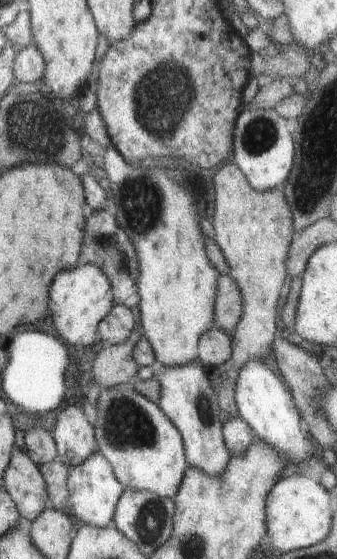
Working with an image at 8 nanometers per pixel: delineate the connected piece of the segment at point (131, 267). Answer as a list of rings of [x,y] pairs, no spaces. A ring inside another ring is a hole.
[[[100,210],[86,220],[84,242],[82,242],[82,250],[80,250],[80,258],[76,266],[86,264],[86,262],[99,267],[99,270],[103,271],[108,278],[114,304],[126,306],[128,309],[139,305],[140,264],[135,243],[132,238],[129,238],[124,228],[116,222],[116,216],[112,216],[106,210]]]

